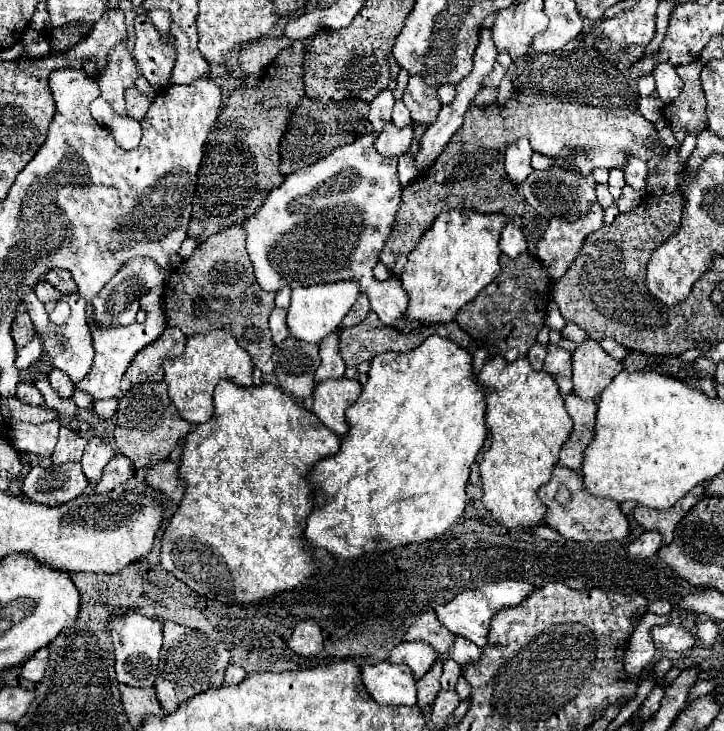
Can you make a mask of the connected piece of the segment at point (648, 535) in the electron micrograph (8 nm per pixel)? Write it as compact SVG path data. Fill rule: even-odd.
M642 532L642 536L628 546L628 554L636 558L648 558L654 556L660 546L662 546L662 536L658 532Z

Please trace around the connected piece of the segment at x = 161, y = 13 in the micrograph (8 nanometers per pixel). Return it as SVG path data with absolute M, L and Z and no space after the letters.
M152 8L152 14L148 14L154 22L154 26L160 30L160 32L168 32L170 30L170 14L166 10L158 10L158 8Z

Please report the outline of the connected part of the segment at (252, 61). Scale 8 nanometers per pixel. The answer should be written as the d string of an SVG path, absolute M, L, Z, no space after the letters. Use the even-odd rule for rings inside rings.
M270 36L270 38L260 38L252 44L244 44L238 52L238 64L246 74L256 74L260 76L262 70L280 54L282 50L290 48L292 40L286 36Z

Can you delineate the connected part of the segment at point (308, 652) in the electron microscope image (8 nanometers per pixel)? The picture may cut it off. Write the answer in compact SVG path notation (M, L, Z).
M304 620L294 628L294 634L286 642L288 650L298 656L318 656L322 652L322 632L314 620Z

